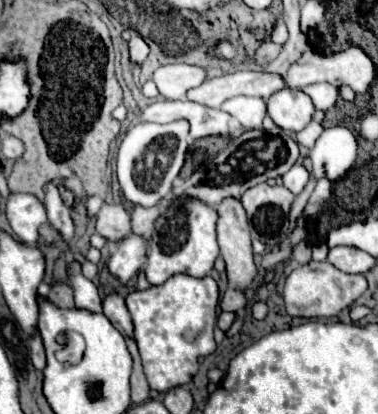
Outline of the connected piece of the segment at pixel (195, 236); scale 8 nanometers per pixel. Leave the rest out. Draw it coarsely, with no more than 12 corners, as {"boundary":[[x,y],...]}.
{"boundary":[[185,198],[151,236],[145,276],[205,278],[219,256],[217,214]]}

